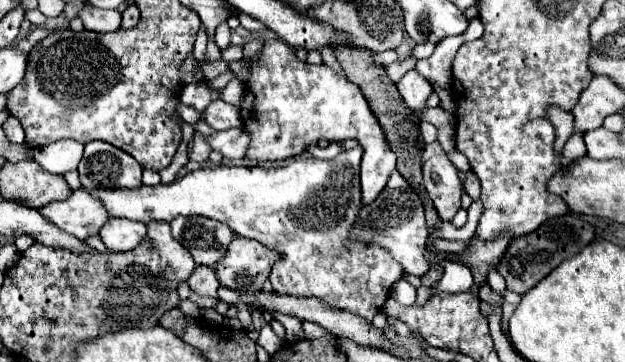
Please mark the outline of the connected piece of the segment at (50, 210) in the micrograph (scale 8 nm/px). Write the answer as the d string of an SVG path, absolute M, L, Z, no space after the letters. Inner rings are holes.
M83 188L73 190L73 194L63 202L51 202L39 208L51 224L63 228L63 232L85 240L87 236L97 236L101 226L109 220L107 210L99 200L95 200Z

